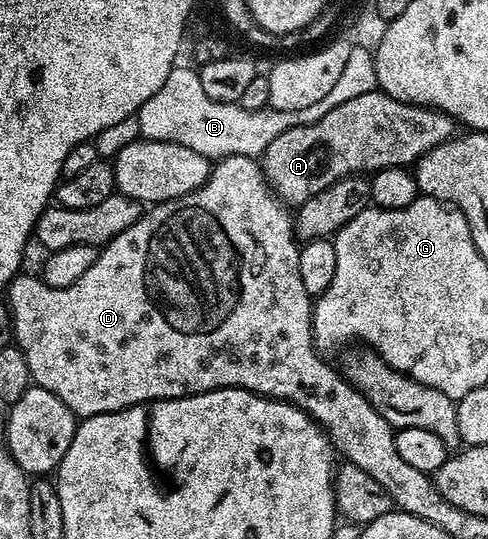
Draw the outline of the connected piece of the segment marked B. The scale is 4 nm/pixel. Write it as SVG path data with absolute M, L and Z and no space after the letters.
M353 45L352 51L350 52L349 60L346 61L346 68L342 71L342 76L339 77L334 83L334 88L327 92L326 96L322 97L316 104L311 104L308 108L300 108L297 111L280 111L271 108L265 108L263 110L246 110L243 106L234 102L219 102L218 100L210 100L210 96L206 96L206 92L202 89L202 80L200 79L199 73L195 69L191 70L188 66L183 64L177 64L173 66L170 76L166 76L166 81L162 83L162 88L158 88L158 92L154 92L154 96L150 96L150 100L146 100L146 104L142 104L142 108L134 116L134 122L140 125L141 139L150 142L173 142L178 144L182 148L190 148L190 152L198 152L202 157L209 160L219 160L226 156L246 156L247 158L259 159L265 152L266 148L270 148L270 144L274 140L278 140L278 136L282 136L282 132L286 132L290 128L298 128L299 126L305 126L306 124L318 124L318 120L322 120L322 116L326 116L326 112L332 111L333 108L338 108L338 104L346 104L346 100L354 100L354 96L366 96L366 92L377 89L376 84L376 56L373 51L367 50L366 48L358 47Z

